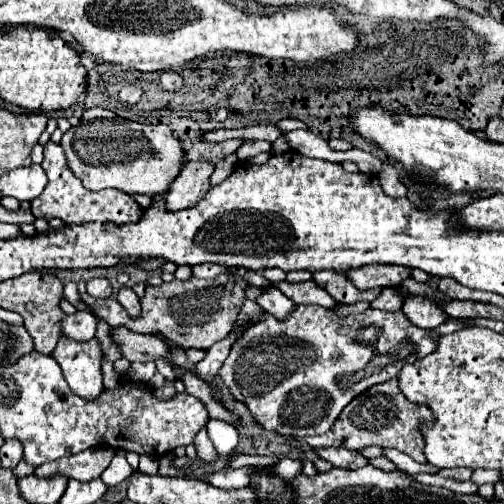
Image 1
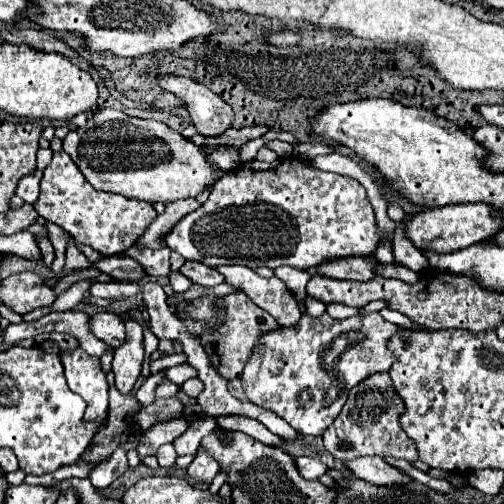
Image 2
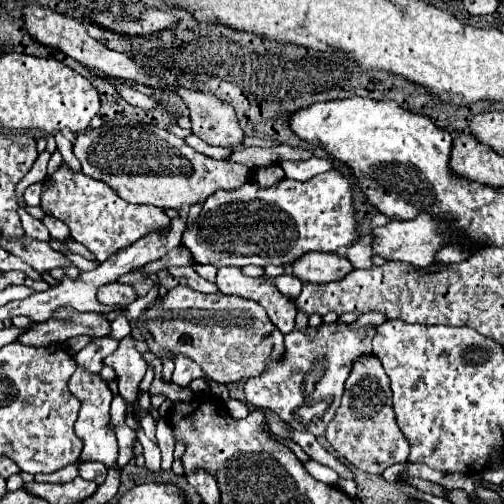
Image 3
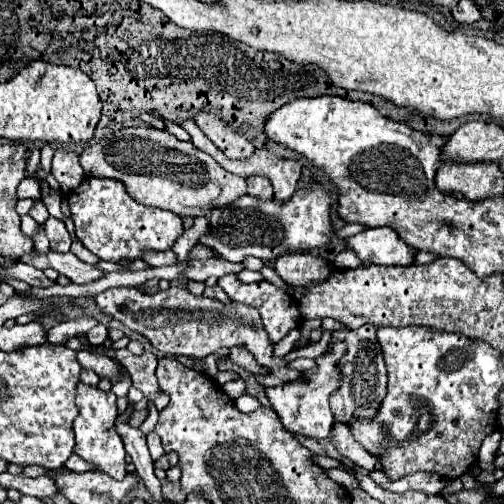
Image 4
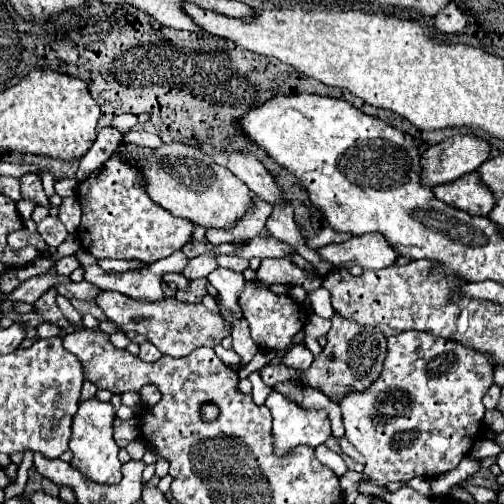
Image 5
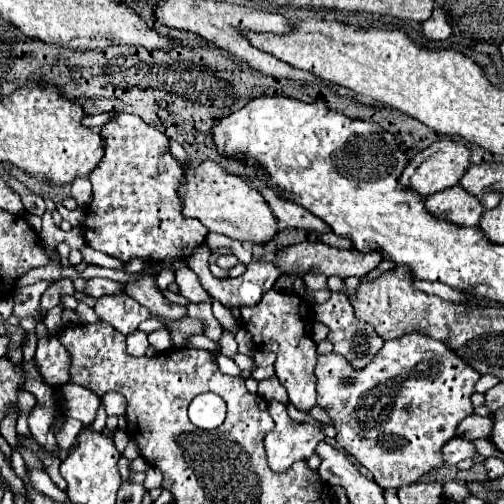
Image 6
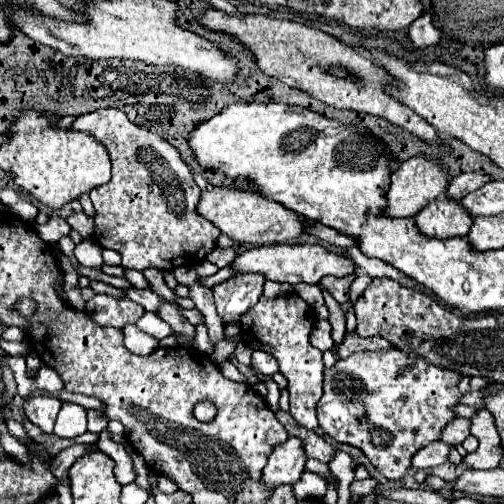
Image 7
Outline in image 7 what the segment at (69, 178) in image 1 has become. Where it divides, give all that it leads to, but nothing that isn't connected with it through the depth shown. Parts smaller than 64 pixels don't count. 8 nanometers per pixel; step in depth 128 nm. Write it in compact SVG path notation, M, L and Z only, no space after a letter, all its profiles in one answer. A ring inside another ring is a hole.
M114 108L82 114L72 122L70 128L92 136L108 150L108 156L112 162L112 180L90 192L90 200L96 208L94 240L102 248L116 250L122 256L124 268L132 268L140 272L148 268L158 268L158 270L168 270L168 272L182 268L182 266L194 268L214 250L220 230L210 220L200 216L200 212L196 210L202 190L196 186L192 172L182 162L176 148L172 148L158 134L152 134L132 124L124 112L114 110Z

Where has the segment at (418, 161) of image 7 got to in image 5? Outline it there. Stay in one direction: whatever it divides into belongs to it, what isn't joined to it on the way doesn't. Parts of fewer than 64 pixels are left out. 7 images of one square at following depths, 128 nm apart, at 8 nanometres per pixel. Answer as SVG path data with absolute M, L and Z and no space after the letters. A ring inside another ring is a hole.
M456 134L430 146L420 160L420 180L424 186L440 186L474 172L486 158L490 146L470 134Z

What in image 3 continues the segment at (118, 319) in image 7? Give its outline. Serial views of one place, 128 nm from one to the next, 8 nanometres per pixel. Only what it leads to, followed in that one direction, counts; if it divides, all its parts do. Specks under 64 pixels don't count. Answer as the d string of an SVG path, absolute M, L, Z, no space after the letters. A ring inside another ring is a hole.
M112 282L112 284L106 284L100 288L98 292L98 302L100 304L106 304L106 306L116 306L116 308L122 308L122 306L128 306L136 300L136 292L132 286L128 284L120 284L120 282ZM176 286L168 290L166 296L162 296L154 306L150 306L144 312L142 324L154 336L156 344L162 350L170 352L172 356L182 354L190 358L204 370L206 378L222 384L240 378L256 378L260 376L260 372L264 372L264 368L268 368L270 362L278 362L284 356L284 334L268 320L260 304L252 300L244 300L240 296L226 296L222 292L202 294L202 292L194 292L188 286Z

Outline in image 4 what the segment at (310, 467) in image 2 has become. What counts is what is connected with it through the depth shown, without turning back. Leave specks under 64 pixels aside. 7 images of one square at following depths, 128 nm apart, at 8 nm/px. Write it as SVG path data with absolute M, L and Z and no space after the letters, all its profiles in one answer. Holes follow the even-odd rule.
M334 468L334 470L328 470L328 476L332 476L332 480L336 480L340 486L348 488L348 492L352 492L354 488L358 488L358 482L352 478L352 474L340 470L340 468Z

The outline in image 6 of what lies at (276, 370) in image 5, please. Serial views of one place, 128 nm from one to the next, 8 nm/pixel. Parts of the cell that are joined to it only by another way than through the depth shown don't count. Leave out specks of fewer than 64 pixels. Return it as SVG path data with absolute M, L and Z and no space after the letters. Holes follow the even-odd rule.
M274 376L274 378L268 378L268 380L262 380L262 382L258 384L258 394L264 396L266 400L278 400L278 402L282 402L282 404L289 402L286 389L276 380L276 376Z

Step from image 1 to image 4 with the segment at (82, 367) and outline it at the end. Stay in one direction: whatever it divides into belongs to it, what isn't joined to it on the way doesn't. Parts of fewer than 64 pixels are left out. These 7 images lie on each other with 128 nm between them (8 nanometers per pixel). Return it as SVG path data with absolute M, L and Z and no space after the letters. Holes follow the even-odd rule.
M78 384L78 396L76 406L80 414L74 420L74 432L76 432L76 446L74 454L78 454L84 462L96 466L96 470L106 472L114 480L122 480L126 476L126 452L120 434L116 432L116 396L112 392L102 392L98 388L88 388L86 384Z

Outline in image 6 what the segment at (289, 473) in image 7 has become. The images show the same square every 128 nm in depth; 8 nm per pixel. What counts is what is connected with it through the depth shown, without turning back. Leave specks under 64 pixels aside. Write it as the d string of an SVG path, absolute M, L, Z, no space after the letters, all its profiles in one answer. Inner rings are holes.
M270 400L268 404L270 416L276 426L266 436L266 452L268 464L274 472L286 472L294 462L304 462L314 454L314 448L324 434L312 424L298 424L286 414L286 406Z

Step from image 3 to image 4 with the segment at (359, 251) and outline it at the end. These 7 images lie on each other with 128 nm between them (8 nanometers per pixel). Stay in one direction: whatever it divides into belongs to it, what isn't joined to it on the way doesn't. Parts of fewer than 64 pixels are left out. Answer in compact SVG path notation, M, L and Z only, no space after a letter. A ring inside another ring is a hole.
M344 250L334 258L336 268L358 268L362 266L362 260L352 252L352 250Z

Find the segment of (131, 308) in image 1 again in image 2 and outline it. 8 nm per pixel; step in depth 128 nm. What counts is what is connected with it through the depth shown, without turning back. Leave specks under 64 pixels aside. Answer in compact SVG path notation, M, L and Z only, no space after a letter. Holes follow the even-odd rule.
M126 320L126 340L120 348L114 350L112 358L112 372L116 376L116 388L122 394L128 394L144 364L144 338L142 338L142 324L134 320Z

